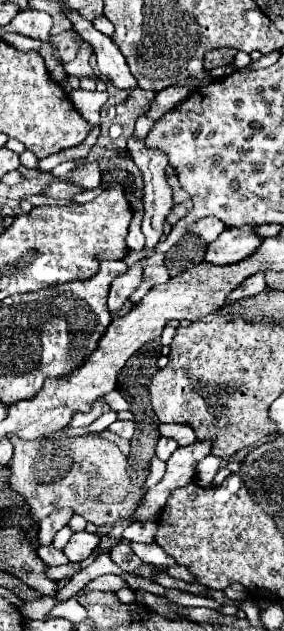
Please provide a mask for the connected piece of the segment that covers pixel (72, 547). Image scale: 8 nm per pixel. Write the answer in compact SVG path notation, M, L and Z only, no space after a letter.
M87 531L73 533L71 539L67 541L63 553L67 555L67 559L71 563L79 563L79 561L87 559L93 553L93 549L97 547L97 543L99 543L99 535L91 535Z

